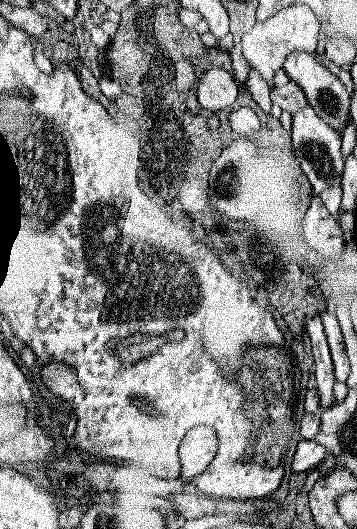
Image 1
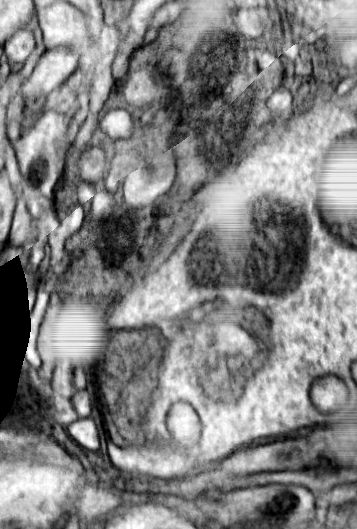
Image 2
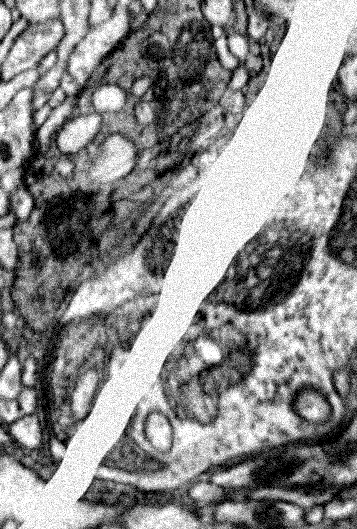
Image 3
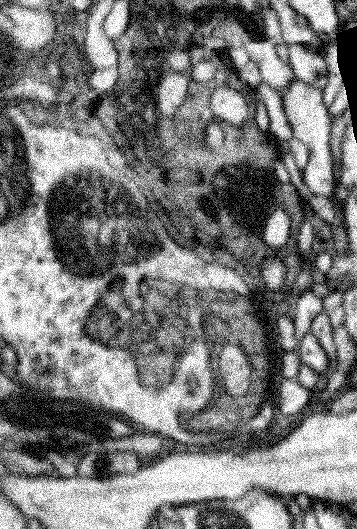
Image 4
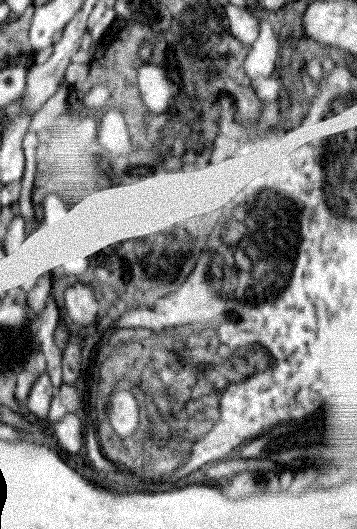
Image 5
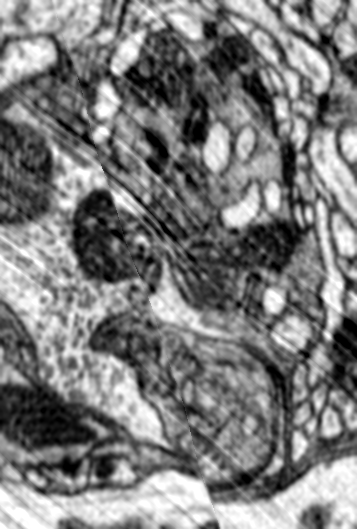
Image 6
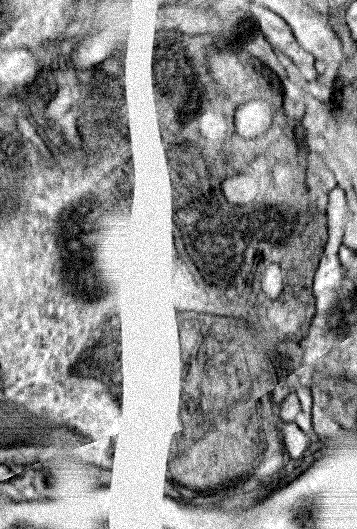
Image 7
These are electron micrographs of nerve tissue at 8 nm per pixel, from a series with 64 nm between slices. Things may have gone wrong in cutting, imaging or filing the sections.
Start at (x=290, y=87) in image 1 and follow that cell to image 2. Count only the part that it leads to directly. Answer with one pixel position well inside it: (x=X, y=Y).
(x=61, y=100)

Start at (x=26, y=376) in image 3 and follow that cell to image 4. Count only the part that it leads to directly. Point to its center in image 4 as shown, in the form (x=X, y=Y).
(x=286, y=331)

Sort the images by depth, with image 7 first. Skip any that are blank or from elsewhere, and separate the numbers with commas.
7, 6, 5, 4, 3, 2, 1

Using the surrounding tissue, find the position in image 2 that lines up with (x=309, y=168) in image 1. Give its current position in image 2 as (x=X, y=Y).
(x=55, y=171)

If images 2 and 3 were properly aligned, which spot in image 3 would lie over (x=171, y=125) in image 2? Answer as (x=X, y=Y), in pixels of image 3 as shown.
(x=158, y=102)

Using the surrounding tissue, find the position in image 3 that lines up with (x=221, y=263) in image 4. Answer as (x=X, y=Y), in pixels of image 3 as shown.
(x=93, y=285)

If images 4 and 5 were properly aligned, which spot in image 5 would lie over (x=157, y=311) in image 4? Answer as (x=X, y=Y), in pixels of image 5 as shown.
(x=196, y=350)

